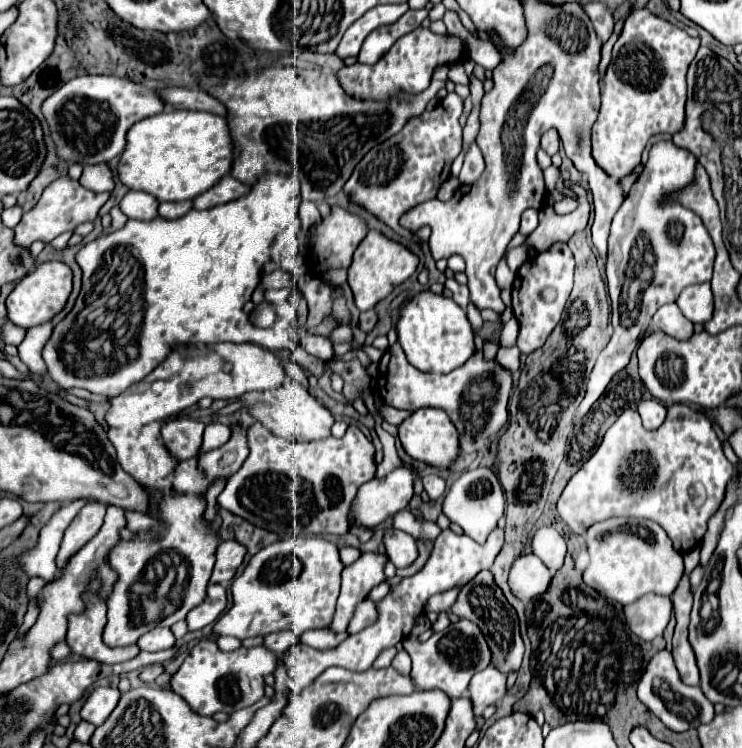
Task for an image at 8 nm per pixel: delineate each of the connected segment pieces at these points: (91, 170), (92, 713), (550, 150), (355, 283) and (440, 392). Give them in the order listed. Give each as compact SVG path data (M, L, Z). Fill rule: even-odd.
M96 163L96 165L84 167L80 183L82 183L82 187L86 187L90 191L112 191L114 189L114 177L106 163Z
M98 687L90 693L90 697L86 699L80 717L92 725L100 725L102 721L108 719L108 715L114 711L116 703L120 699L120 691L118 689L110 689L110 687Z
M548 129L542 135L542 147L548 155L556 155L560 151L560 135L558 135L556 129Z
M368 231L358 249L354 251L352 265L348 267L348 285L354 293L354 303L358 309L374 309L378 301L388 297L394 287L402 285L418 267L418 257L410 253L404 245L384 237L378 231Z
M394 343L386 349L386 353L380 359L380 375L376 377L376 385L382 401L390 407L409 411L438 407L446 411L460 431L462 455L478 449L478 441L482 441L482 447L486 447L490 439L496 437L496 433L508 421L506 407L512 389L512 375L506 369L502 369L498 363L484 361L482 353L472 355L466 365L454 369L448 375L430 375L412 367L400 343ZM384 387L386 387L386 397L384 397Z

